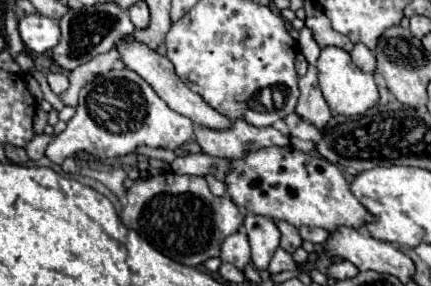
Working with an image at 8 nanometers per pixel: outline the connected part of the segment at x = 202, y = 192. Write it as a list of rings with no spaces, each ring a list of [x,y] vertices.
[[[161,172],[133,182],[121,222],[171,260],[185,266],[201,266],[207,258],[219,256],[223,240],[237,232],[239,222],[243,224],[243,214],[239,220],[239,208],[229,198],[213,196],[205,178]]]

